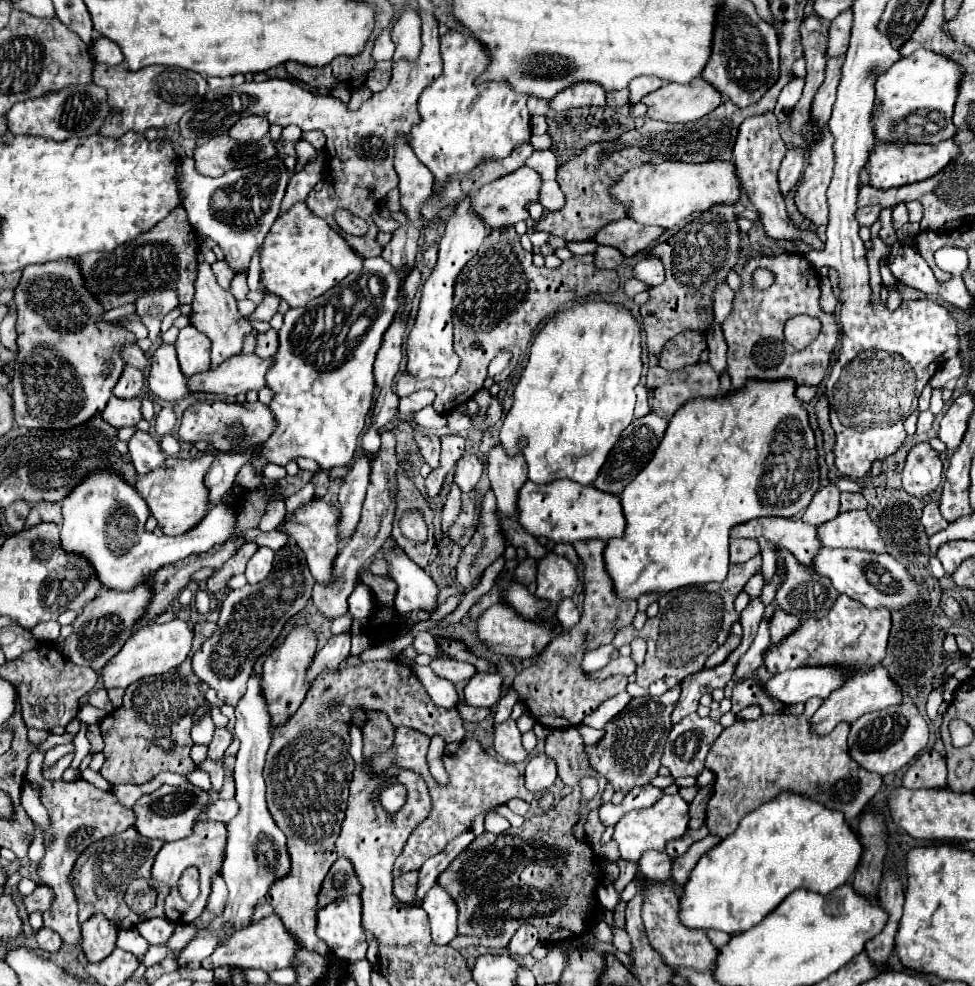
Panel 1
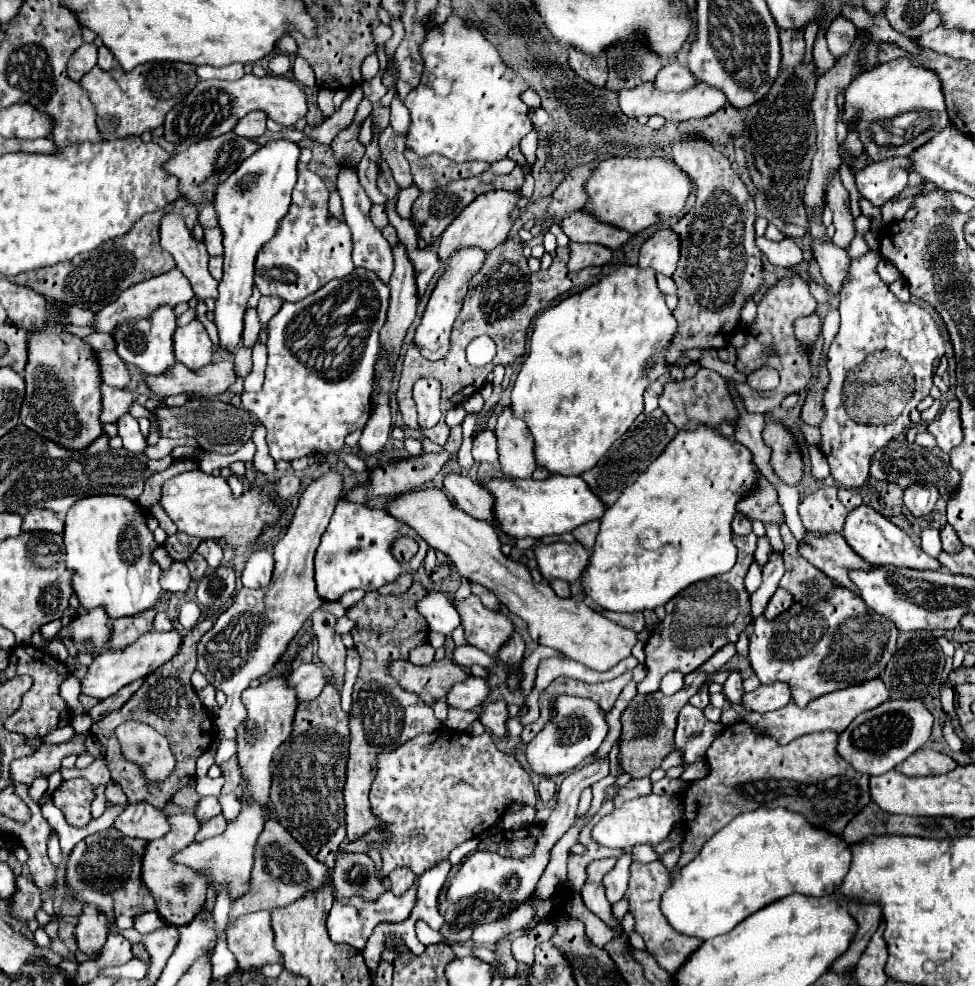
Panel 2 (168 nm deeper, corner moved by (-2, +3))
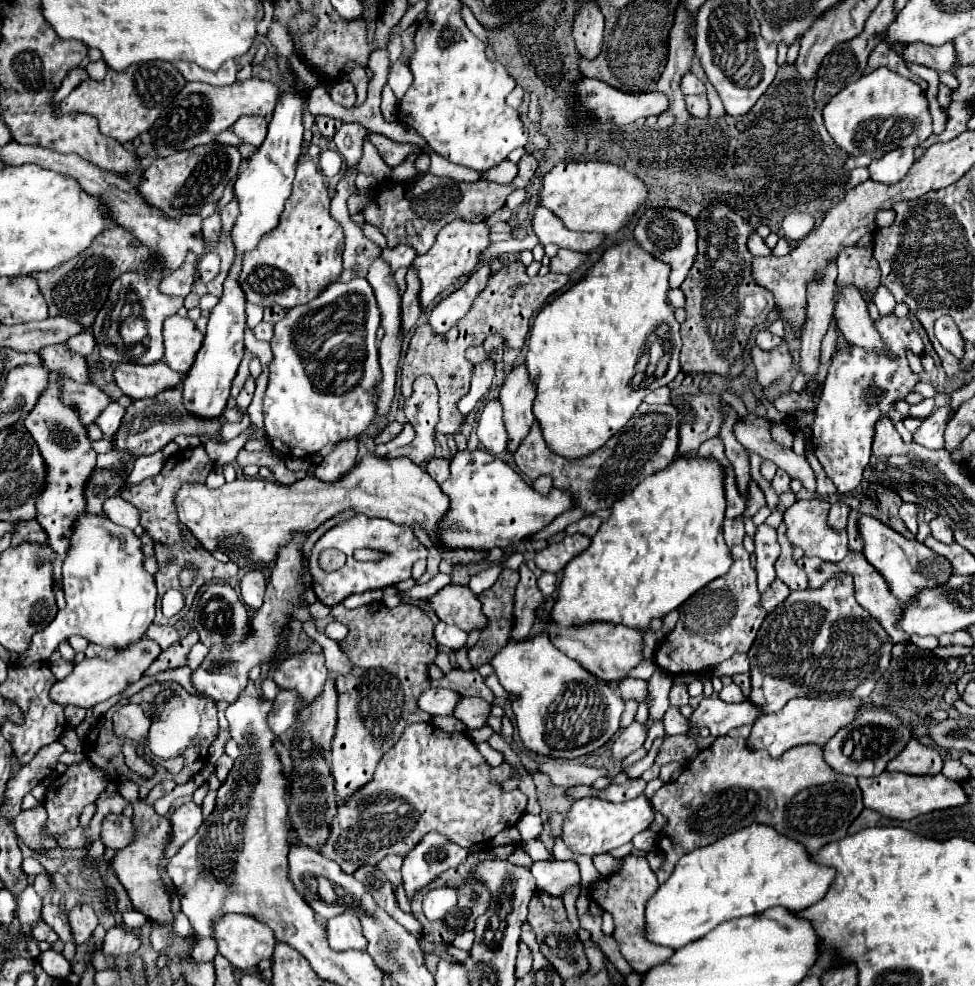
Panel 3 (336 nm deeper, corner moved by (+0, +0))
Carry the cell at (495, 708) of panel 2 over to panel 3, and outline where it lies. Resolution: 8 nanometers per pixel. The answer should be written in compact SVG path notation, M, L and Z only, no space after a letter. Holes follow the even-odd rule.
M460 697L454 707L454 717L468 729L480 729L490 715L490 703L480 697Z

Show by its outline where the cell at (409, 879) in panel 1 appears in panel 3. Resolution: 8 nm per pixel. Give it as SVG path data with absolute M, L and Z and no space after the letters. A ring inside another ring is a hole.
M386 855L378 865L376 865L390 881L394 887L398 887L402 883L400 877L400 867L402 867L402 857L400 855Z

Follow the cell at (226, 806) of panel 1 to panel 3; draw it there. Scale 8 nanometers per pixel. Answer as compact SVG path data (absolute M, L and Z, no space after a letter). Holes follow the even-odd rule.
M194 801L182 803L172 815L170 815L170 841L166 845L164 851L164 859L170 859L172 855L176 855L178 847L182 847L198 829L198 825L202 823L202 807L198 807Z

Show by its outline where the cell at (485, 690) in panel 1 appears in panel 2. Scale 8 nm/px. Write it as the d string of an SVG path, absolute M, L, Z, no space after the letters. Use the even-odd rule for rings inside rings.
M468 676L464 682L458 682L448 692L448 704L458 710L476 710L486 702L490 694L490 684L486 678Z

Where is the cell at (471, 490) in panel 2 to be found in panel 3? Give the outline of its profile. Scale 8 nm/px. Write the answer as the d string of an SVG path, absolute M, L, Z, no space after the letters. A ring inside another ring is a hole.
M432 457L428 463L426 463L426 473L436 481L436 483L444 483L448 477L450 477L450 469L448 469L448 459L436 459Z

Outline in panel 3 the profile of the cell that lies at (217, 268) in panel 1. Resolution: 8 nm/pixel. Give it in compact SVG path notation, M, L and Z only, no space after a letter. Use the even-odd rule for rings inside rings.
M216 253L204 255L200 259L200 263L198 263L198 271L200 271L200 281L202 283L212 281L218 275L218 271L220 271L220 259L218 259L218 255Z

